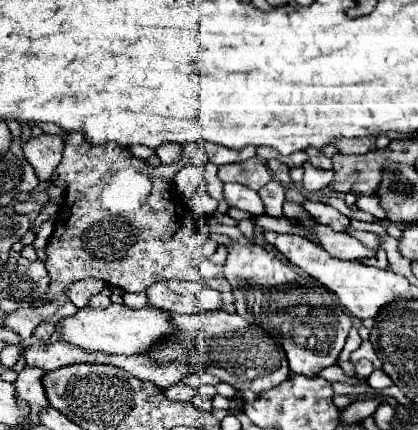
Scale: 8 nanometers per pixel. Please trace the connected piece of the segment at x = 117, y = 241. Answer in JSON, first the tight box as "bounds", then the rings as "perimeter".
{"bounds":[33,133,231,341],"perimeter":[[[69,133],[63,161],[51,177],[51,181],[67,181],[67,189],[55,215],[53,237],[45,249],[51,277],[47,299],[55,301],[59,309],[47,323],[41,323],[33,331],[33,337],[45,341],[53,335],[61,317],[77,311],[67,297],[67,289],[71,283],[87,277],[101,279],[129,293],[143,293],[149,285],[169,279],[199,281],[219,291],[231,291],[223,275],[223,265],[215,265],[207,257],[191,257],[177,237],[187,209],[183,199],[175,193],[173,177],[189,163],[205,167],[207,155],[203,141],[183,145],[183,159],[179,163],[149,167],[115,143],[89,147],[81,133]]]}

